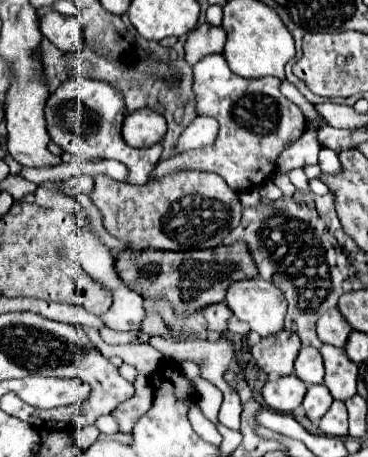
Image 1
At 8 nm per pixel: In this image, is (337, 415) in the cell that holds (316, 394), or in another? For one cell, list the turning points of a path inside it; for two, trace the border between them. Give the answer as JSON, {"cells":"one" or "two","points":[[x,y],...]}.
{"cells":"two","points":[[317,424],[321,420],[321,417],[323,417],[323,415],[325,415],[325,413],[329,411],[334,400]]}

